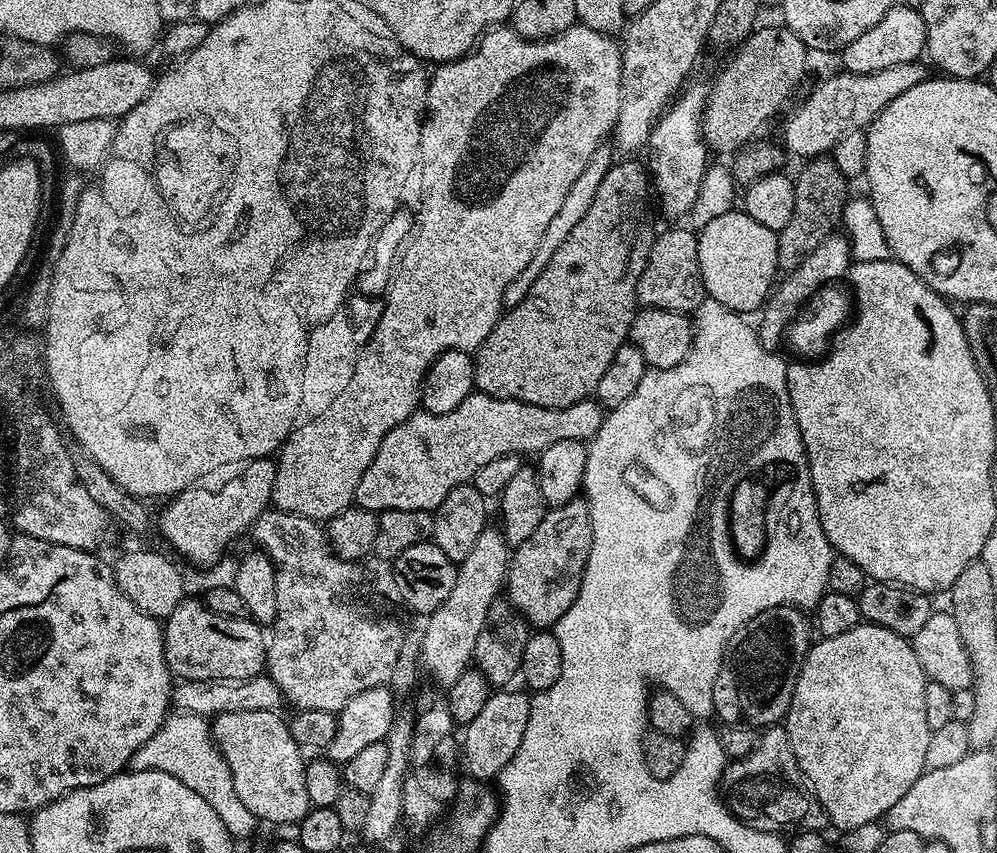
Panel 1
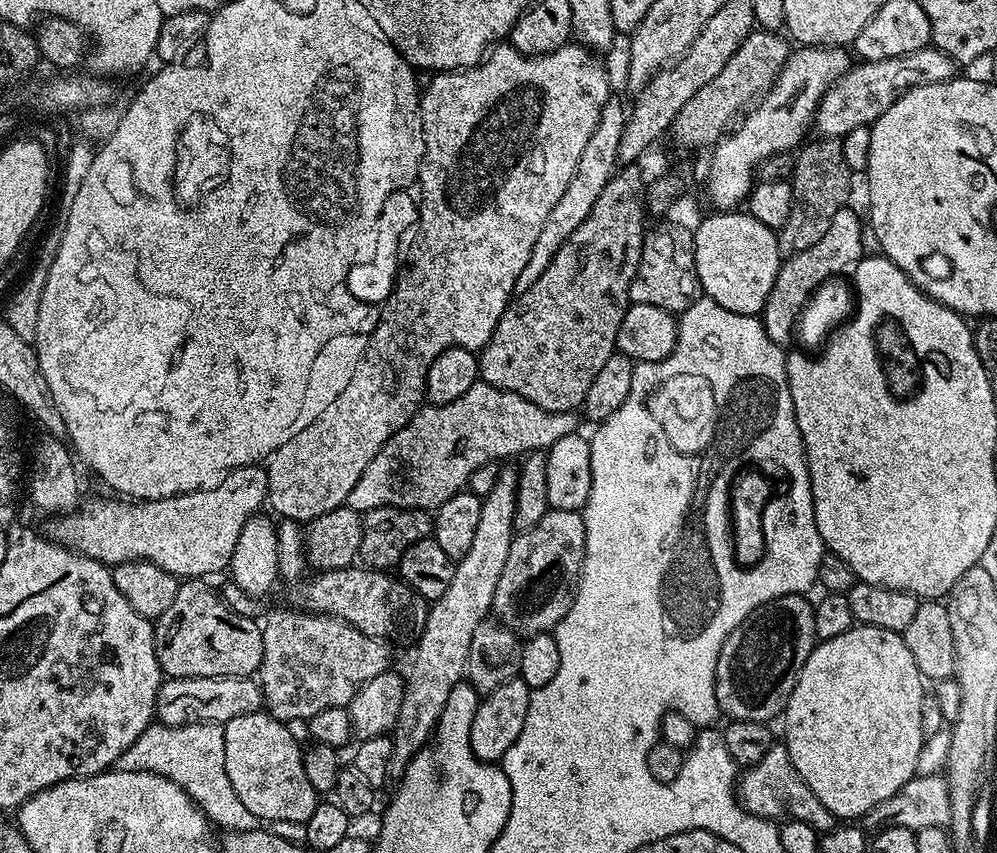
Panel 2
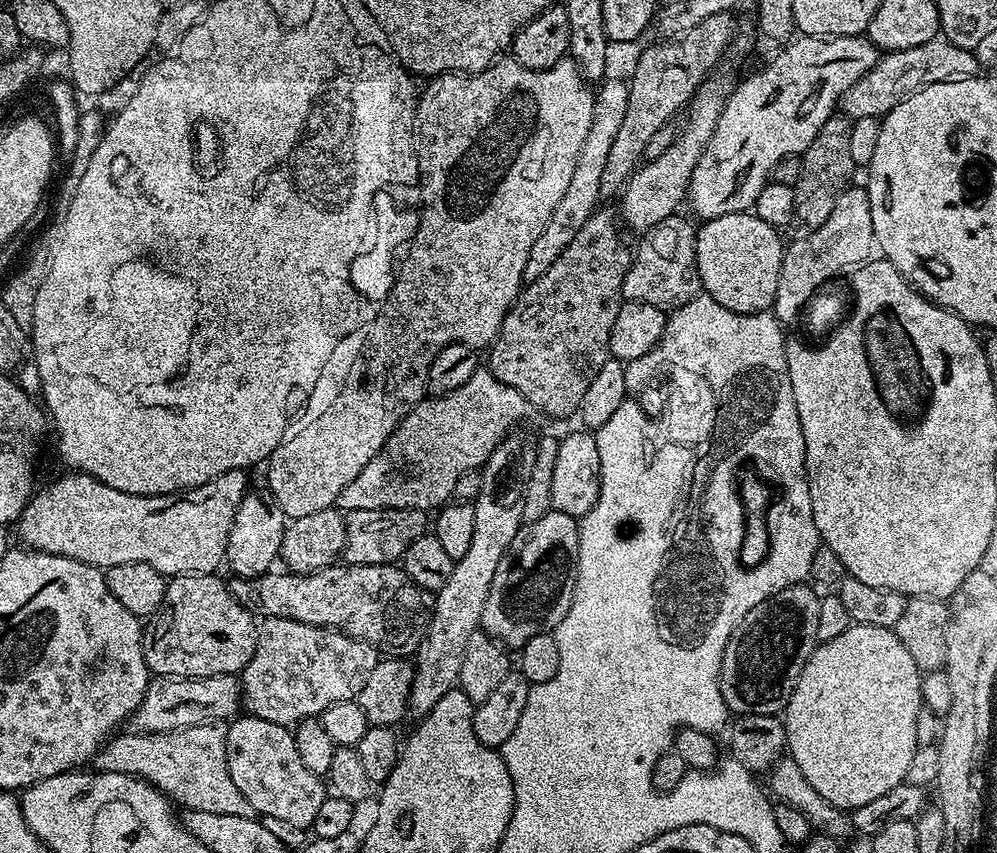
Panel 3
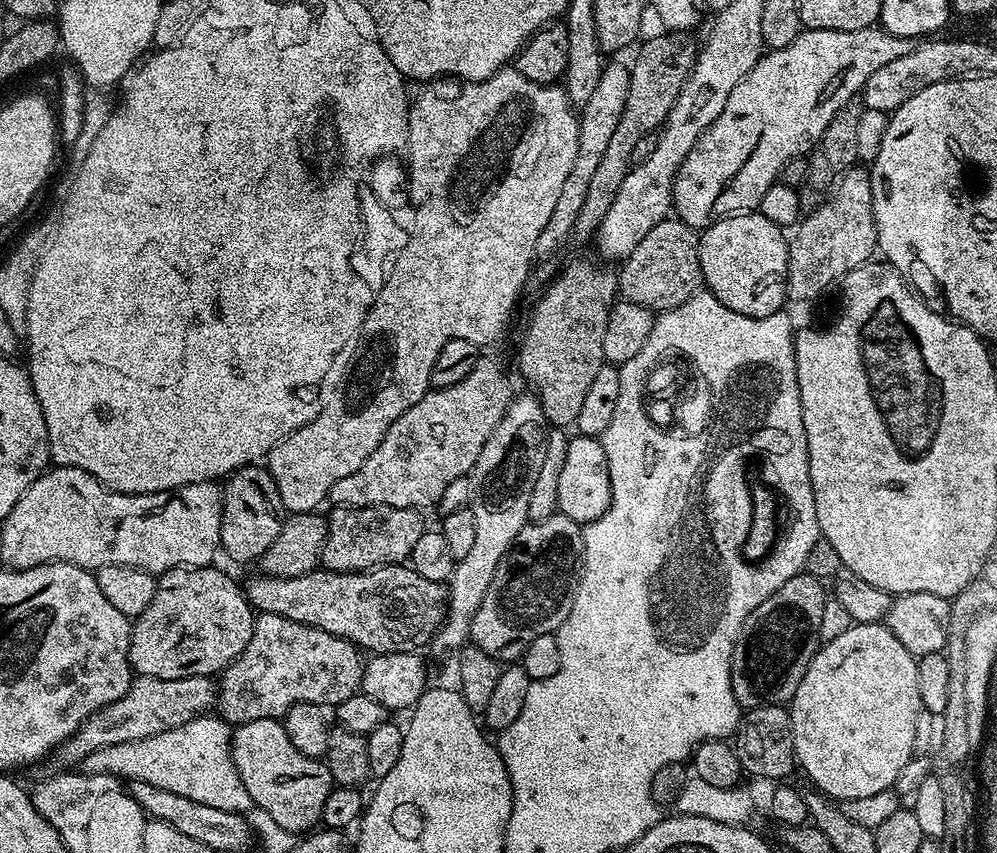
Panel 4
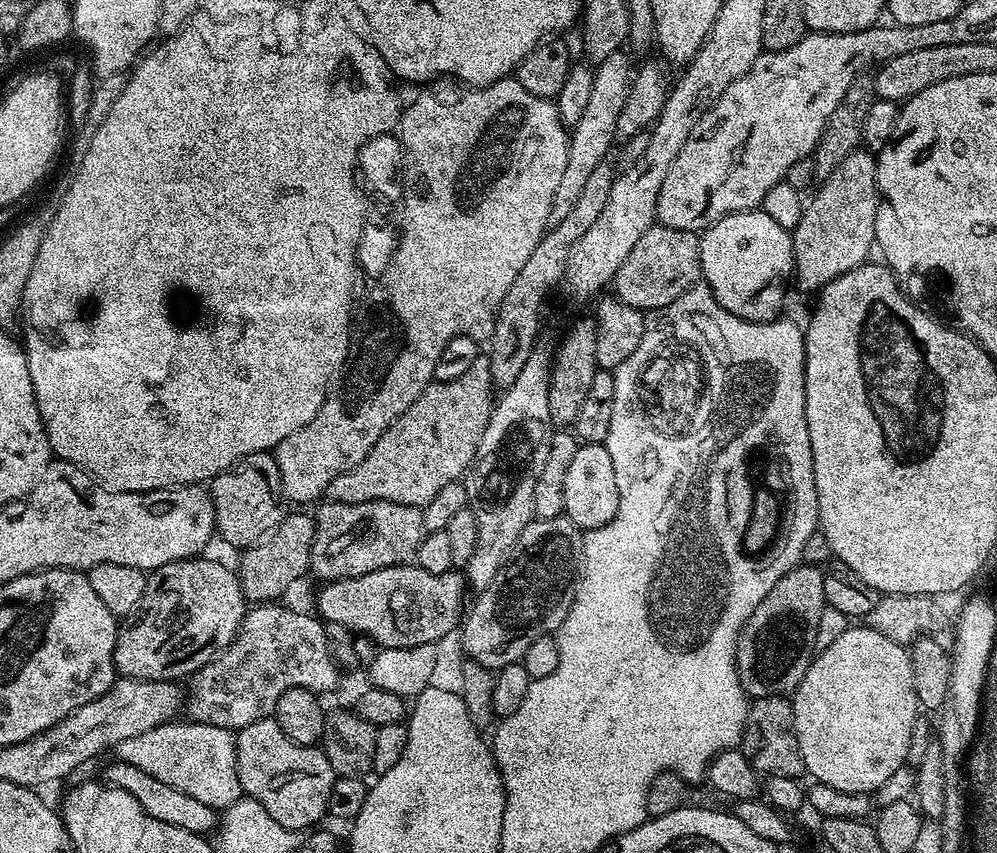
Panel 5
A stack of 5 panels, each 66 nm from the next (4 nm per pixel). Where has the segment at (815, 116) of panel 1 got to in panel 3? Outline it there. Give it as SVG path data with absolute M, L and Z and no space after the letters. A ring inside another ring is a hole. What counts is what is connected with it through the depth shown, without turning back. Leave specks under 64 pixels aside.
M943 38L914 46L910 50L885 52L873 68L862 74L862 78L858 78L850 90L846 90L842 101L843 115L852 120L871 116L883 118L887 112L894 110L894 106L898 106L898 102L926 86L934 86L938 82L958 82L977 75L981 68L976 55L975 51L954 46Z

